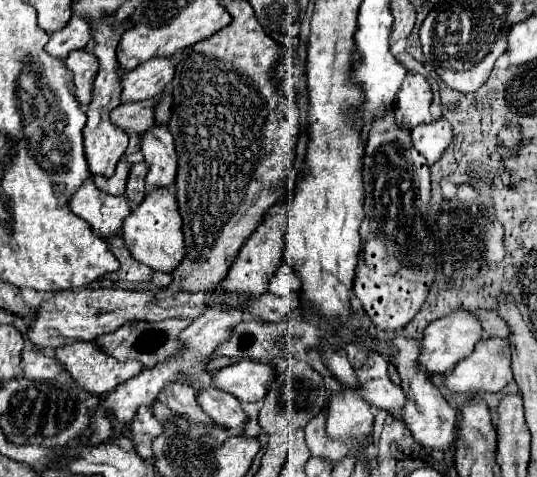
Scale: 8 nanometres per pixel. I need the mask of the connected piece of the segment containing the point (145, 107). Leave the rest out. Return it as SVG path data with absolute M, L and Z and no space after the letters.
M157 98L141 102L123 102L117 110L111 112L111 120L117 122L117 126L127 130L129 134L143 134L155 124L153 110L157 102L159 102Z

